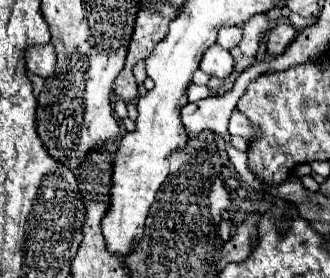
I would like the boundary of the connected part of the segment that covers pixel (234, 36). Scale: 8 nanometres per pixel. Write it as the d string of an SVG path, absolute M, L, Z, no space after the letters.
M233 26L233 28L221 28L219 30L219 38L217 38L217 44L223 46L225 50L231 50L239 44L241 40L241 28L239 26Z

